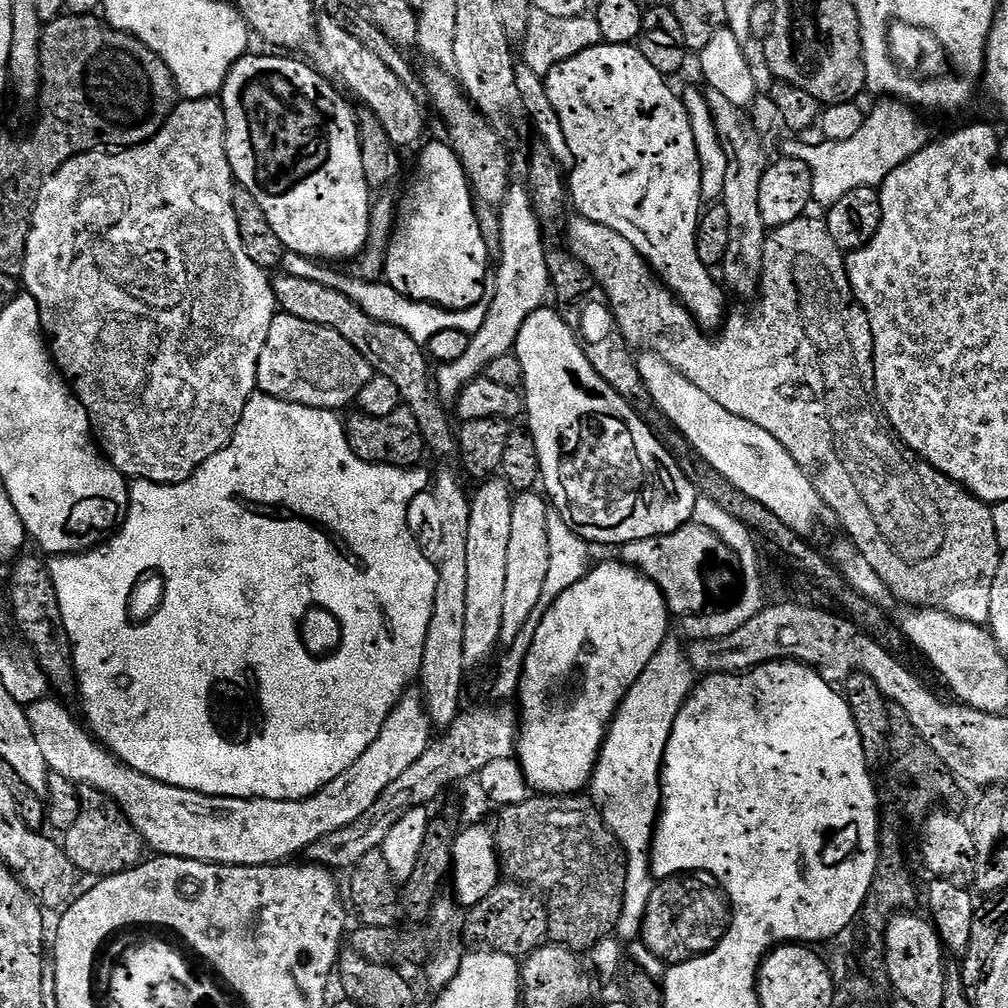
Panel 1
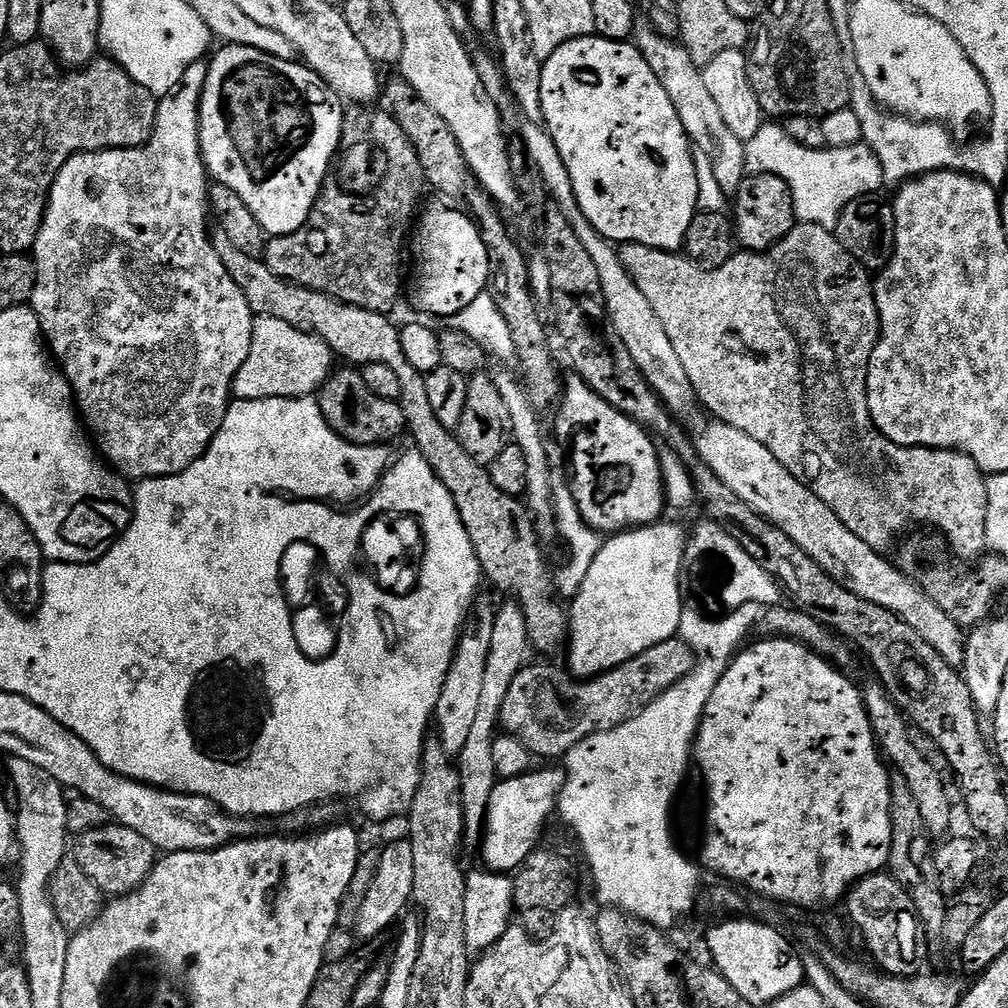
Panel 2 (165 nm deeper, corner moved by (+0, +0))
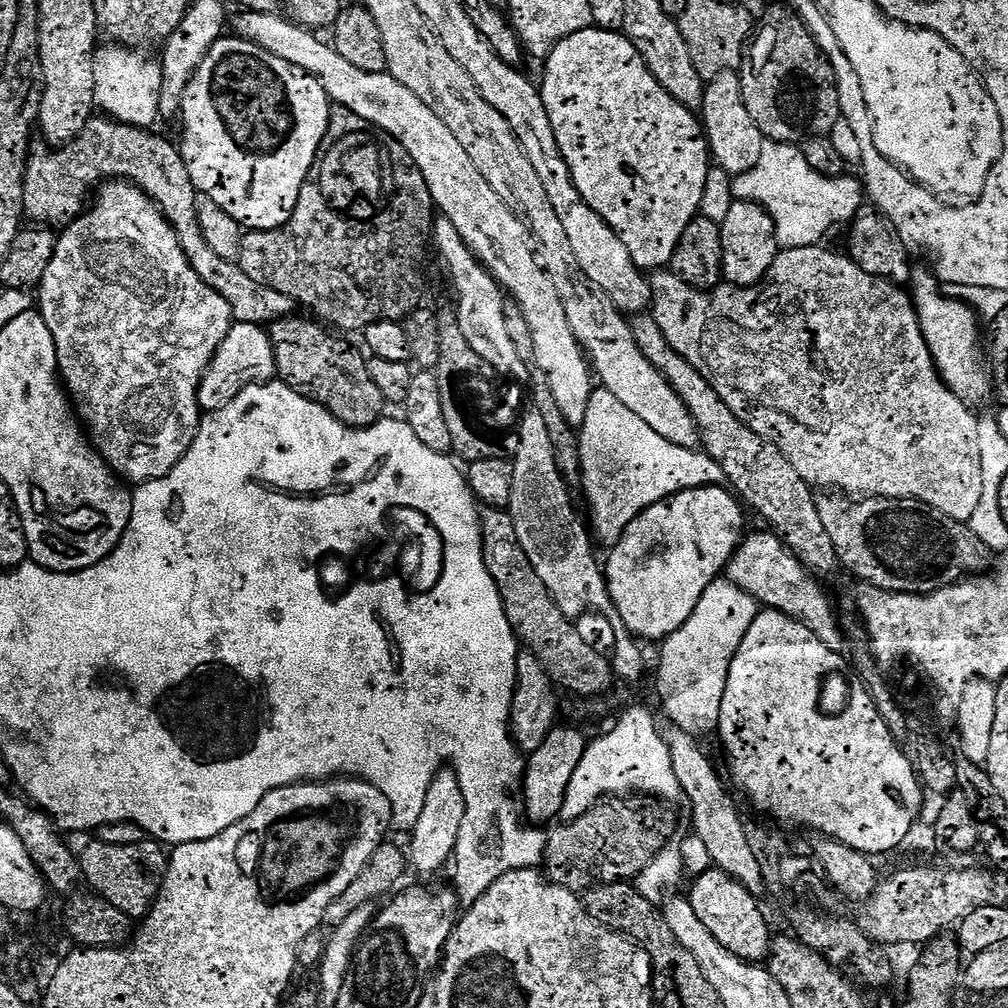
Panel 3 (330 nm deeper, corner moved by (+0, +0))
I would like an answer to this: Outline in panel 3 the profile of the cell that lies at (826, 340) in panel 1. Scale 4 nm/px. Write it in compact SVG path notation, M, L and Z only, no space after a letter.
M806 246L805 248L786 248L777 251L776 261L770 266L770 270L765 274L763 280L755 286L737 286L727 282L721 283L719 286L702 289L690 286L686 282L682 282L682 278L675 276L671 270L656 270L651 273L650 283L652 286L652 303L650 305L650 315L658 322L658 326L664 331L666 342L670 342L670 346L678 354L682 354L682 358L686 358L686 362L690 362L690 366L694 366L694 370L698 370L698 374L702 374L702 378L706 378L706 382L710 382L710 386L714 386L714 390L722 398L722 402L726 402L726 406L730 406L730 410L734 410L734 414L744 424L750 426L750 430L754 430L754 434L764 436L770 442L774 442L778 446L778 450L782 450L782 454L786 454L786 458L790 458L790 466L794 466L794 470L798 470L798 474L802 474L802 478L807 484L815 486L820 490L839 490L844 494L867 494L868 496L895 496L897 498L915 498L926 502L930 506L934 506L938 510L942 510L942 514L950 514L950 518L955 520L971 521L974 509L978 507L978 502L982 499L982 449L978 447L978 430L980 429L980 420L975 416L973 409L964 401L960 400L952 391L944 384L944 380L940 377L940 371L936 369L934 358L930 354L930 346L926 342L926 338L922 334L922 326L920 319L916 313L916 306L912 302L911 295L903 287L890 283L882 278L874 278L874 274L866 274L866 270L862 270L862 266L858 266L852 261L852 257L843 251L831 252L825 246Z

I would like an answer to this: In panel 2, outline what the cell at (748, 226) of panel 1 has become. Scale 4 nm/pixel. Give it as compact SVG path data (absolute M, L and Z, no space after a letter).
M637 23L634 43L642 58L646 58L646 66L654 70L658 82L662 82L662 88L666 90L666 94L670 94L670 100L674 102L674 108L682 118L689 140L699 151L701 148L712 158L710 171L712 176L718 178L718 186L725 196L735 197L744 185L745 176L749 175L748 150L745 141L740 140L738 134L734 134L734 130L722 116L718 102L714 102L713 95L706 87L702 69L696 65L694 58L690 58L683 44L676 40L667 40L651 23Z

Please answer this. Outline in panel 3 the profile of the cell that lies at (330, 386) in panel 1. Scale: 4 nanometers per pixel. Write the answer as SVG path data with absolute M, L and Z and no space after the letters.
M233 323L200 380L201 409L205 413L216 412L229 404L243 388L271 381L276 375L276 346L271 335L258 324Z

